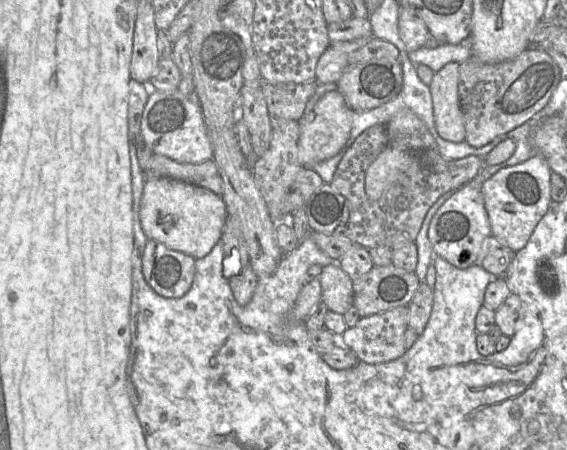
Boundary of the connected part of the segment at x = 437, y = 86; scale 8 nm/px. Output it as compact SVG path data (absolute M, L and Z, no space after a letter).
M447 63L435 73L430 84L434 118L439 135L451 142L466 141L466 131L459 100L460 64Z

